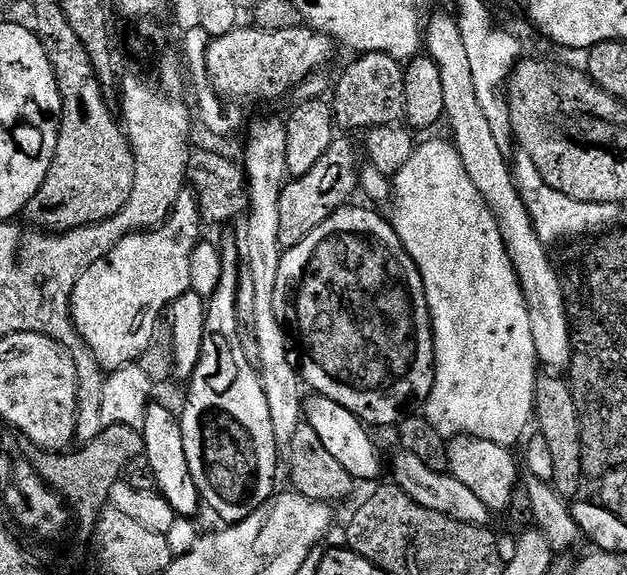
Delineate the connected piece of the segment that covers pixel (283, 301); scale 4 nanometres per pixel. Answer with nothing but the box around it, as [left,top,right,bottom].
[273,206,435,428]

